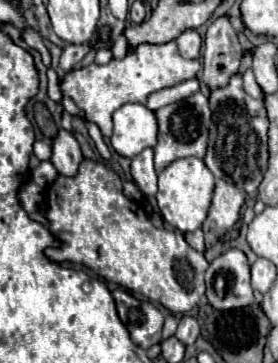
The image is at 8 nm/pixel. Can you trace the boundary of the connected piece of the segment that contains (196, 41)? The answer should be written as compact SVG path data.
M188 28L184 30L178 38L176 38L176 44L178 44L178 50L184 58L198 58L200 56L200 46L202 46L202 38L196 30Z

